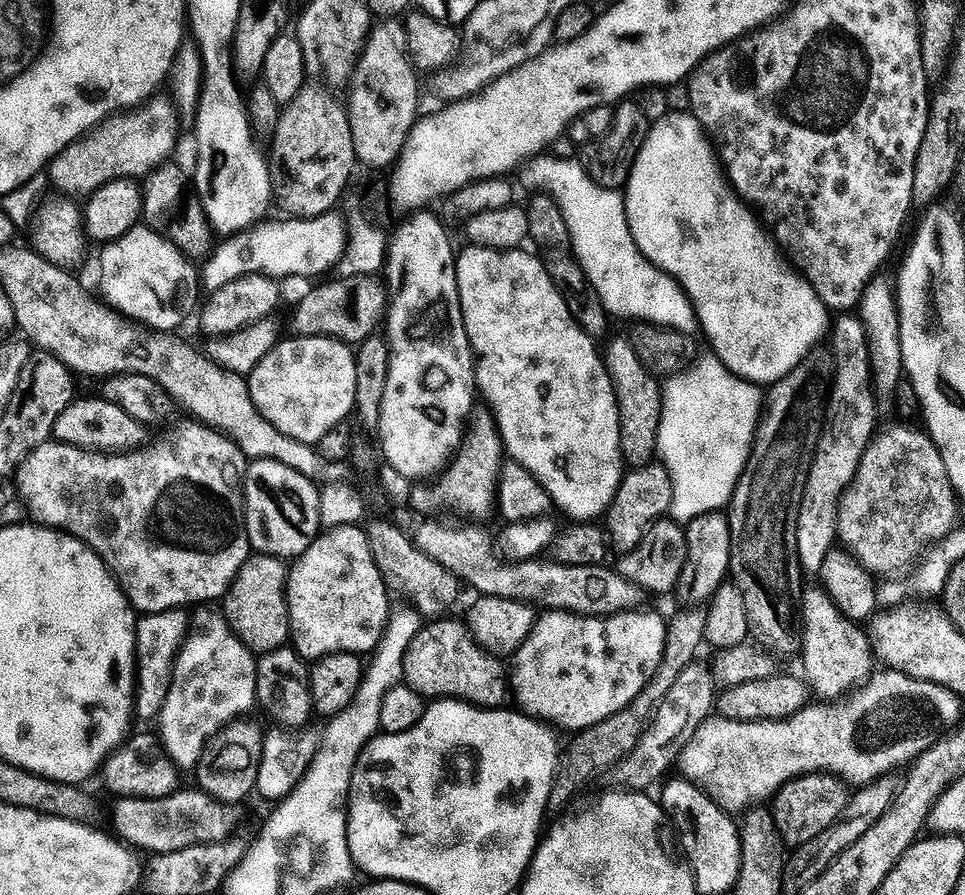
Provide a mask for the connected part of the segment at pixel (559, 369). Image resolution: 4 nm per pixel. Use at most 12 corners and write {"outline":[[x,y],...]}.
{"outline":[[539,255],[456,277],[504,451],[576,522],[626,475],[612,379]]}

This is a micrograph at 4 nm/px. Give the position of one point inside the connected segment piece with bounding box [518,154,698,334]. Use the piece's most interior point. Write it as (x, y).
(597, 218)

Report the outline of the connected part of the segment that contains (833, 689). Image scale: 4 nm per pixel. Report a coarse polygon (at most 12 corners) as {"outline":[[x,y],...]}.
{"outline":[[827,592],[803,597],[811,691],[840,696],[873,675],[874,648]]}

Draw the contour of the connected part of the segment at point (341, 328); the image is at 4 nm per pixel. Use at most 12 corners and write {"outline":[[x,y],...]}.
{"outline":[[335,278],[292,312],[293,337],[359,346],[385,323],[379,279]]}

